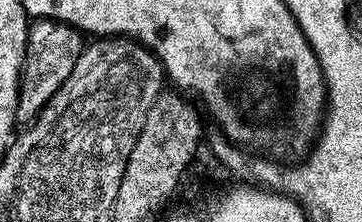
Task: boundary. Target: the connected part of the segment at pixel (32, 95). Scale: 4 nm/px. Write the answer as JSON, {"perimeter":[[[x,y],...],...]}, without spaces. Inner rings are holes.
{"perimeter":[[[35,18],[30,21],[27,30],[27,49],[23,74],[19,77],[19,97],[17,98],[16,121],[30,122],[39,115],[49,98],[61,90],[65,78],[73,74],[73,66],[77,66],[77,58],[85,47],[84,33],[71,24],[61,20],[45,20]]]}

